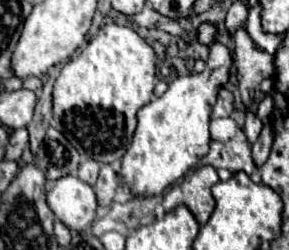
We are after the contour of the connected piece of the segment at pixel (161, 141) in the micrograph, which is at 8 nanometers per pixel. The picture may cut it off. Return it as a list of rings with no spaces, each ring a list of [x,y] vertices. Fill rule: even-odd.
[[[215,42],[211,44],[209,60],[203,72],[179,76],[169,84],[169,90],[153,98],[139,112],[139,124],[135,138],[121,158],[121,182],[129,186],[129,192],[137,198],[151,198],[161,194],[169,184],[179,180],[189,168],[193,168],[209,152],[209,116],[217,100],[217,88],[227,82],[231,68],[229,50]]]

